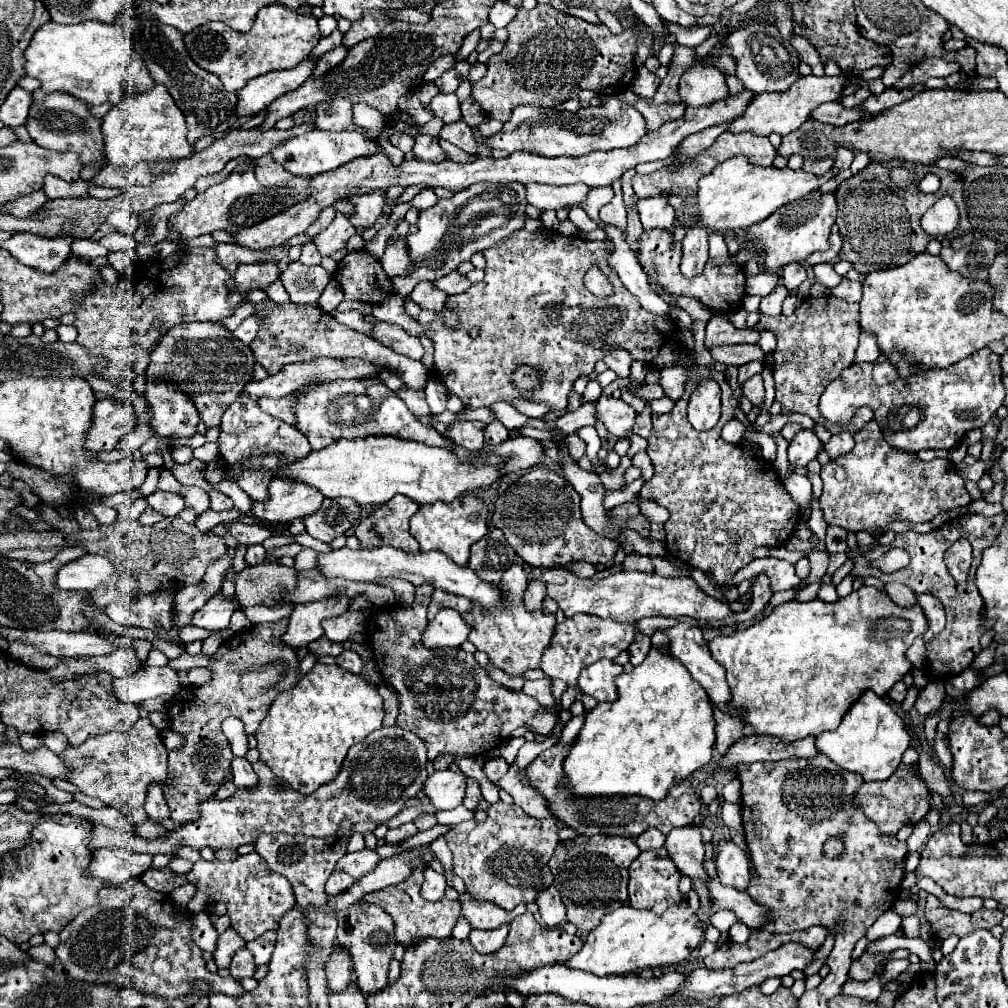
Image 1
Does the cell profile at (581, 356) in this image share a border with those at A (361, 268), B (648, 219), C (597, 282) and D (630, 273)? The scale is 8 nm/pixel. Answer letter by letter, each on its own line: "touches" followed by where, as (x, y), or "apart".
A: touches (383, 300)
B: apart
C: touches (602, 274)
D: touches (633, 294)

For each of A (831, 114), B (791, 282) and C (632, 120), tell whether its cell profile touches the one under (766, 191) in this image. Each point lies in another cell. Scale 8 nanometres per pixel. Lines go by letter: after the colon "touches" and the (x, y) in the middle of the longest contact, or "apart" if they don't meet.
A: apart
B: apart
C: apart

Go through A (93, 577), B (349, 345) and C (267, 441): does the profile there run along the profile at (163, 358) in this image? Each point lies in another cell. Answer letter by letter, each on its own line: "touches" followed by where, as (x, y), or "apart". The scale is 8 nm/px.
A: apart
B: touches (252, 352)
C: touches (228, 407)

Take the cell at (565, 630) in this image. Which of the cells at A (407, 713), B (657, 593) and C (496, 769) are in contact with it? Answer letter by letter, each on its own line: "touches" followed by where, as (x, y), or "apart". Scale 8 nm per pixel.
A: apart
B: touches (601, 617)
C: apart

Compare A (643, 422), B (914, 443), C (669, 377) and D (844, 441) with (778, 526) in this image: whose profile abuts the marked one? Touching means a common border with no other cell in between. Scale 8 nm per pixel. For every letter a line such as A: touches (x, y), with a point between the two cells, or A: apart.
A: touches (651, 427)
B: apart
C: touches (685, 383)
D: apart

